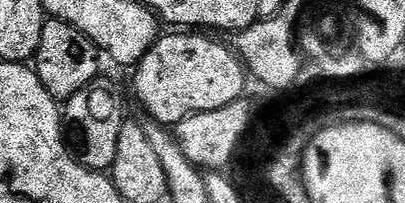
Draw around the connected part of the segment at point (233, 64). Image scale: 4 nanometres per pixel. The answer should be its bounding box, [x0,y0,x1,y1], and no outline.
[133,33,248,125]

